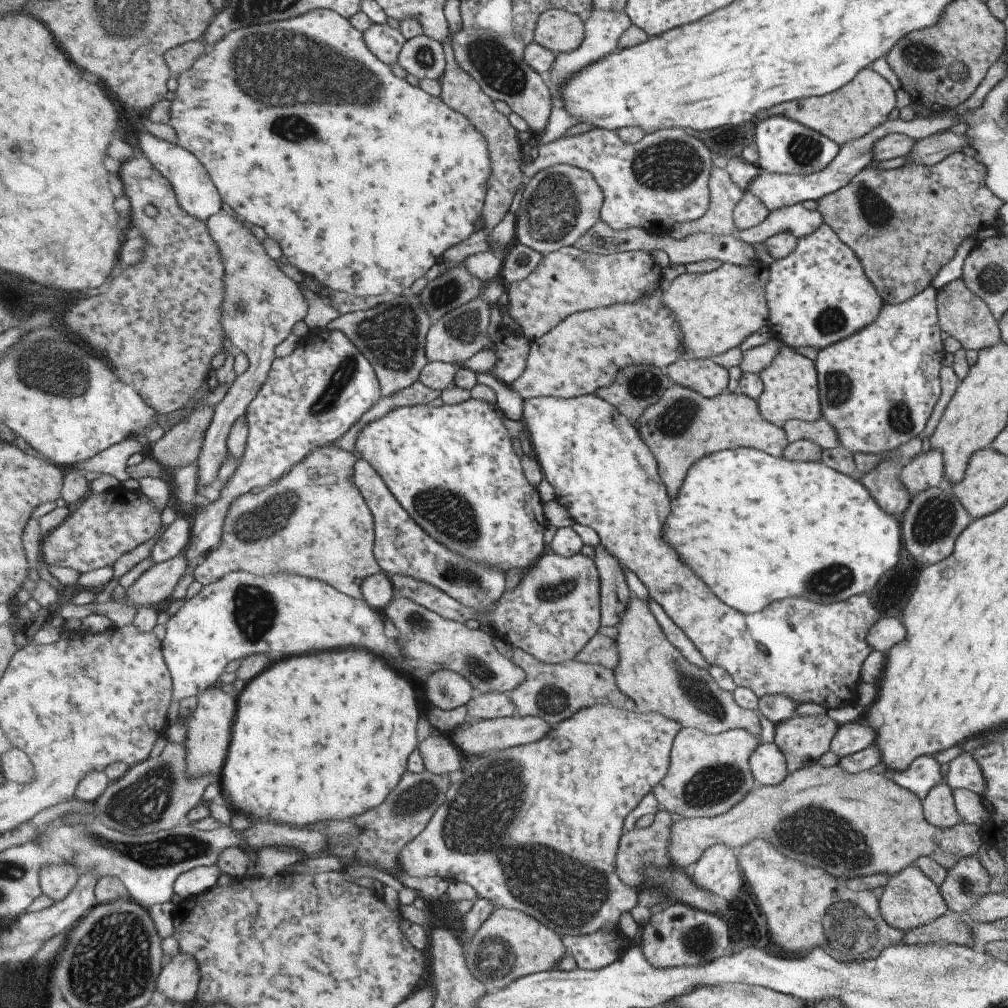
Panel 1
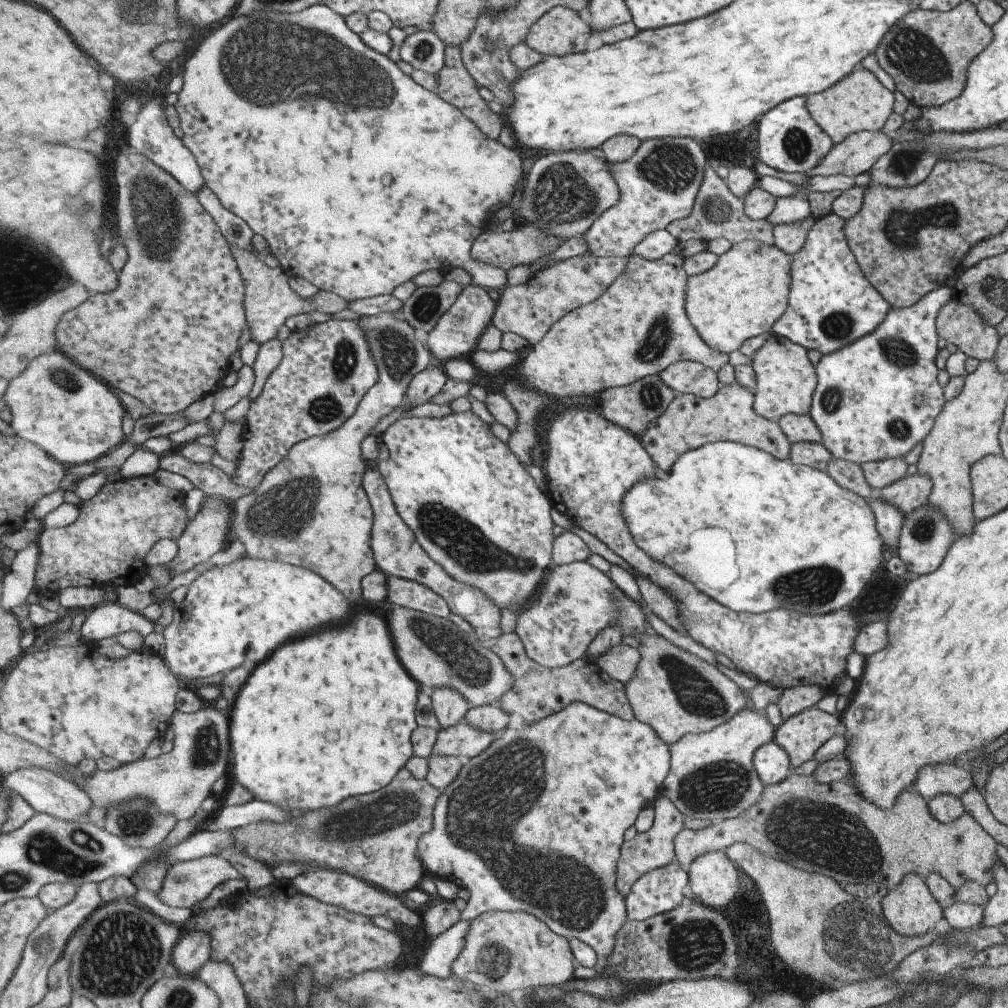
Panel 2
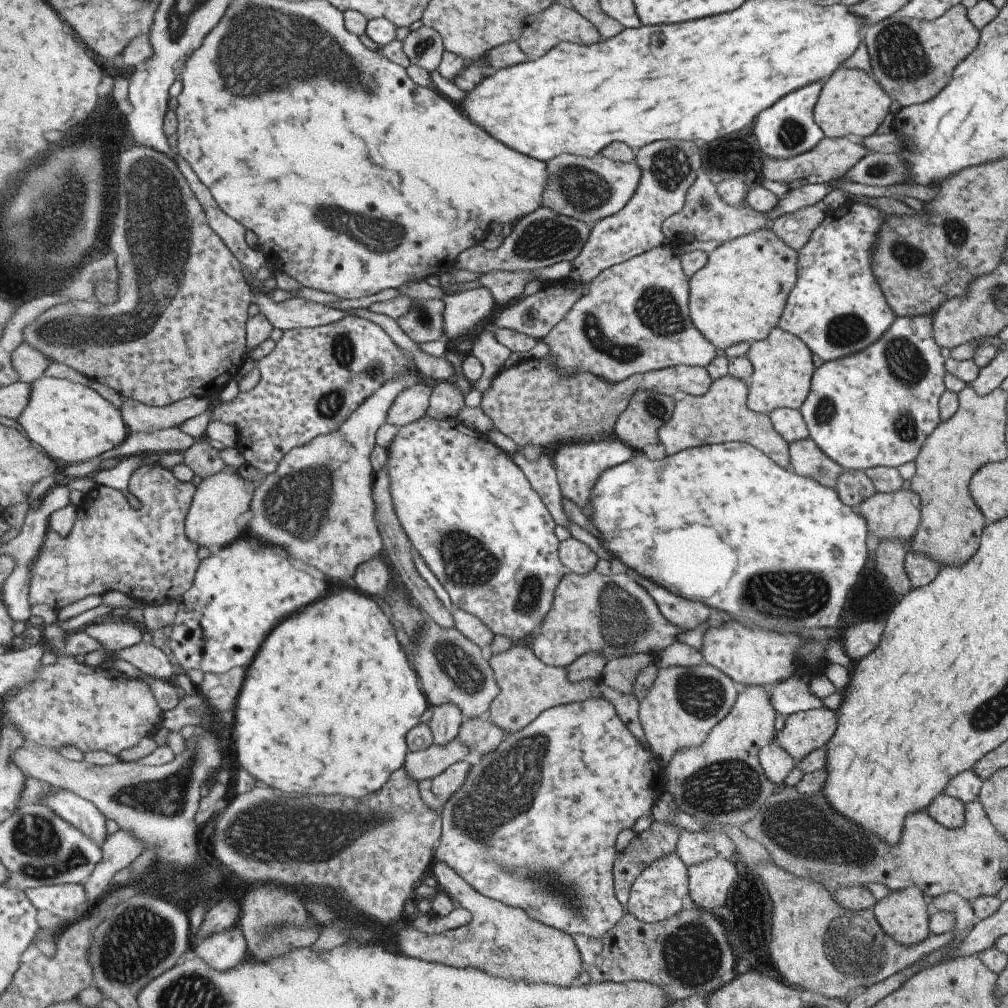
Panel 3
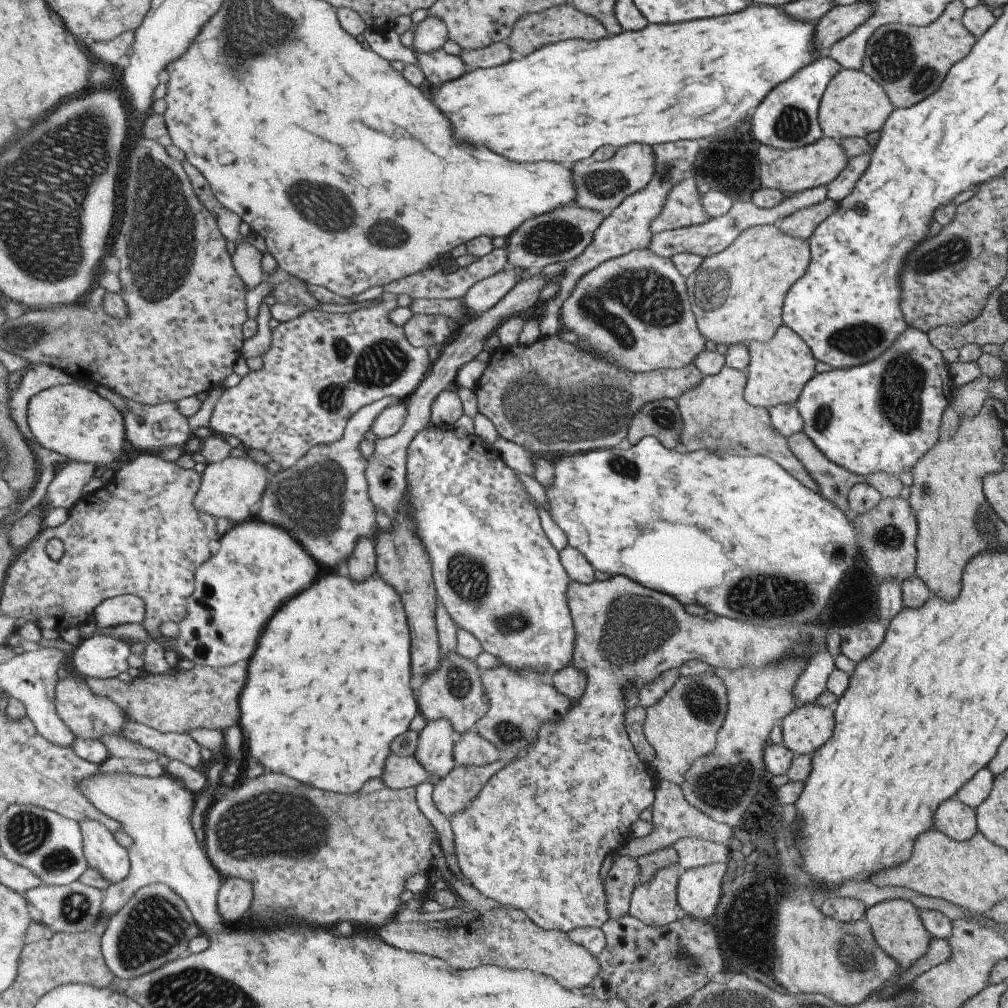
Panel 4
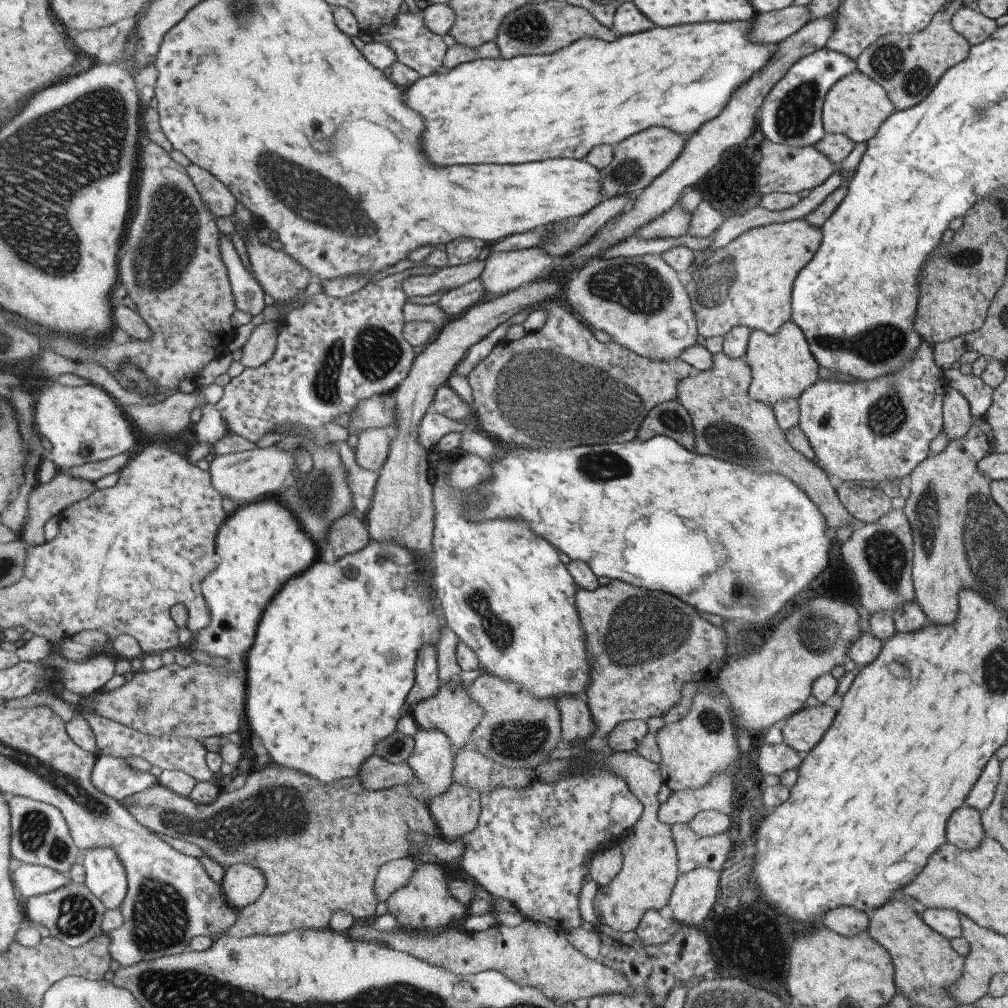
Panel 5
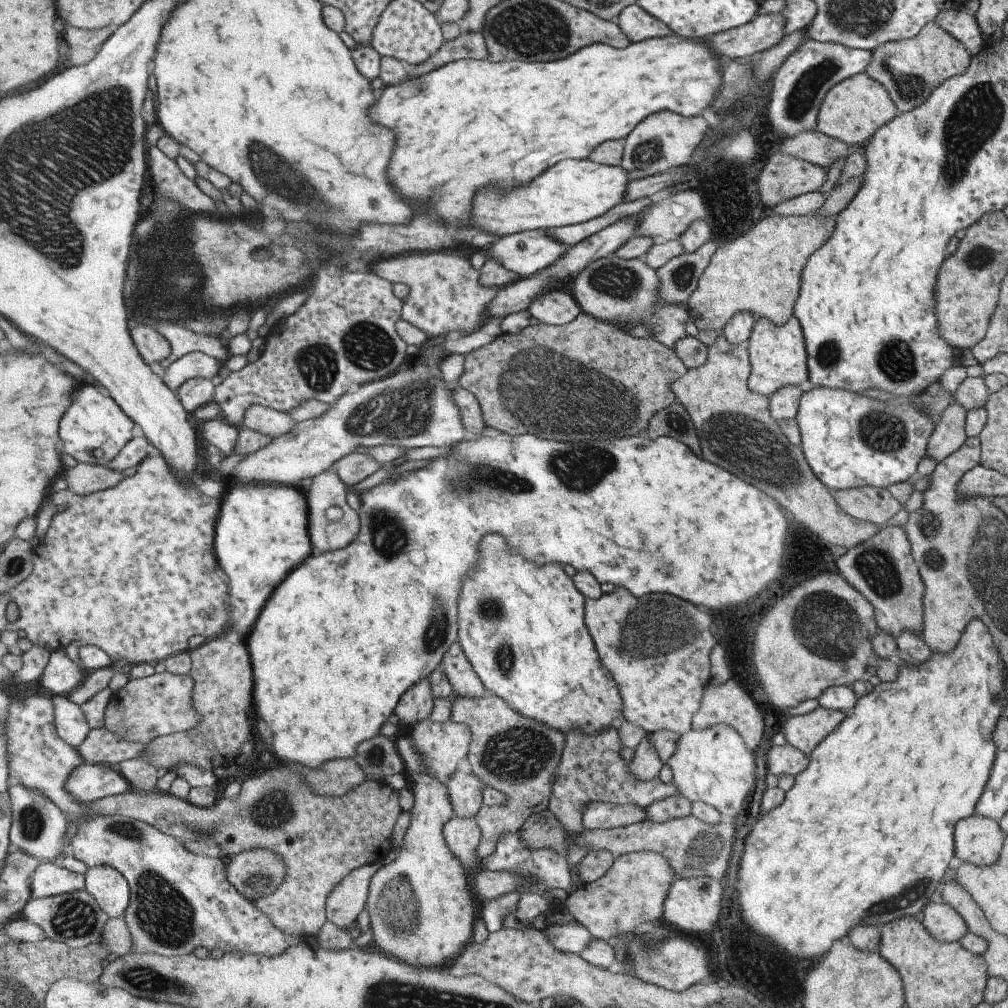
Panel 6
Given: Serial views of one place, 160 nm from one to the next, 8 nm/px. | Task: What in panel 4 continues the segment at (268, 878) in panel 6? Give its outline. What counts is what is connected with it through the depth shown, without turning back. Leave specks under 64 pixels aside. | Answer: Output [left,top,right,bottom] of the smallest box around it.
[218,877,254,925]

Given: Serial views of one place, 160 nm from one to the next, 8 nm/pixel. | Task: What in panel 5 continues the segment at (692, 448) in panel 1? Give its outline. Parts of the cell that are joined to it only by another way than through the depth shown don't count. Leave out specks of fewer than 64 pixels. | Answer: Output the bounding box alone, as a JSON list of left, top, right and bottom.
[678,351,852,532]

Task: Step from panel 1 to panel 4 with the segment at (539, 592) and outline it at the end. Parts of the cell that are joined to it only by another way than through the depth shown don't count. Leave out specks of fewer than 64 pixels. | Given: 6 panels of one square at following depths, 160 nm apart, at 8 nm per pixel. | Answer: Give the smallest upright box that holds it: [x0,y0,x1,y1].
[451,575,811,933]

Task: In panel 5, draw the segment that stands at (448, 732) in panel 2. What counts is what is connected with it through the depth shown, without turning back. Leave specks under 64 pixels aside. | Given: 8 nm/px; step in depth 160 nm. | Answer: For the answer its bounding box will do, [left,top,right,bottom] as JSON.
[359,754,415,791]

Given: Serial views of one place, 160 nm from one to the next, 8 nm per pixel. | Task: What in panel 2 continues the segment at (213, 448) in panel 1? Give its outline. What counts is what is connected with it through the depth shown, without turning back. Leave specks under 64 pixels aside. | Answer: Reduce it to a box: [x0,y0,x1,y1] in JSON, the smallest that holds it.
[233,249,350,346]

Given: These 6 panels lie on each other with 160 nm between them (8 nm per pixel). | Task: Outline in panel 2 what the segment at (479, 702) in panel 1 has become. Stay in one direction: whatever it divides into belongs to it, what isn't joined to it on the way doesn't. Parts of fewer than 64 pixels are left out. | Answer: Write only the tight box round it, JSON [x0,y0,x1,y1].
[465,701,511,736]

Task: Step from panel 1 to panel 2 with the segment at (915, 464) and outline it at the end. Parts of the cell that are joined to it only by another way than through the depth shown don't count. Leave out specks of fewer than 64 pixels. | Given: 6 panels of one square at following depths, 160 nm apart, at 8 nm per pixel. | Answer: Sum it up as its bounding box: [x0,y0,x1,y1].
[876,474,931,516]

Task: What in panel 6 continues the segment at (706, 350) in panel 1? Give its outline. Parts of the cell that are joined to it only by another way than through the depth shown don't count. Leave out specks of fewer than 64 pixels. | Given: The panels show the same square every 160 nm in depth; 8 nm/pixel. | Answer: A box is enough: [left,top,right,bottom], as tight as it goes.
[688,213,834,332]

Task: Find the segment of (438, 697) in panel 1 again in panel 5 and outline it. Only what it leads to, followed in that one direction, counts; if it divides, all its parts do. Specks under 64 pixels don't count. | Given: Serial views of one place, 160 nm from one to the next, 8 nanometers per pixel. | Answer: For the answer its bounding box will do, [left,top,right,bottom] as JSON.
[408,729,455,798]

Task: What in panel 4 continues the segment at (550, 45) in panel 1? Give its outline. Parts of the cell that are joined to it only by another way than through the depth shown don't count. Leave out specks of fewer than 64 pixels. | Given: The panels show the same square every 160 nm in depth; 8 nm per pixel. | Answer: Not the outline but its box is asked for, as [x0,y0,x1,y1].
[508,4,611,57]

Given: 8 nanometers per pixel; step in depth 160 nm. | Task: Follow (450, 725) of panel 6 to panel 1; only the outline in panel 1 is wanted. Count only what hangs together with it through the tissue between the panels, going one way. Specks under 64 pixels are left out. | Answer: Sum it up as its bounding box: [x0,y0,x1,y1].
[383,596,527,693]

